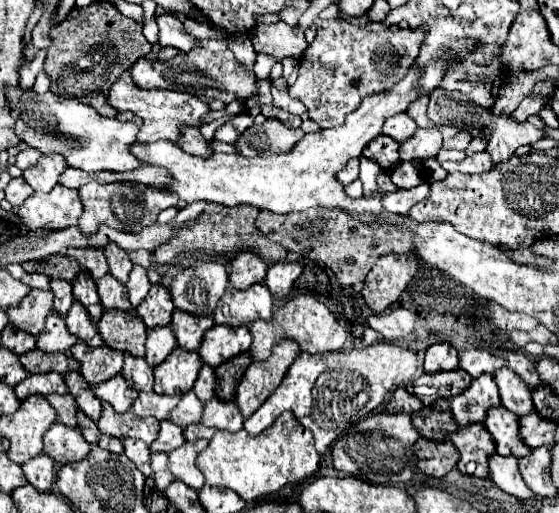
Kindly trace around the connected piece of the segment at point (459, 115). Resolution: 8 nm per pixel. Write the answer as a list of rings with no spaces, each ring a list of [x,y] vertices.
[[[439,90],[431,92],[427,114],[433,120],[433,124],[437,124],[437,126],[455,126],[457,130],[469,132],[473,138],[475,136],[487,136],[489,142],[487,142],[485,152],[491,156],[493,164],[507,162],[519,146],[531,144],[531,142],[537,142],[543,138],[543,132],[533,128],[527,120],[517,122],[515,118],[511,118],[507,114],[493,114],[491,108],[483,108],[479,104],[469,102],[469,98],[463,96],[461,92],[443,92],[443,94]]]

